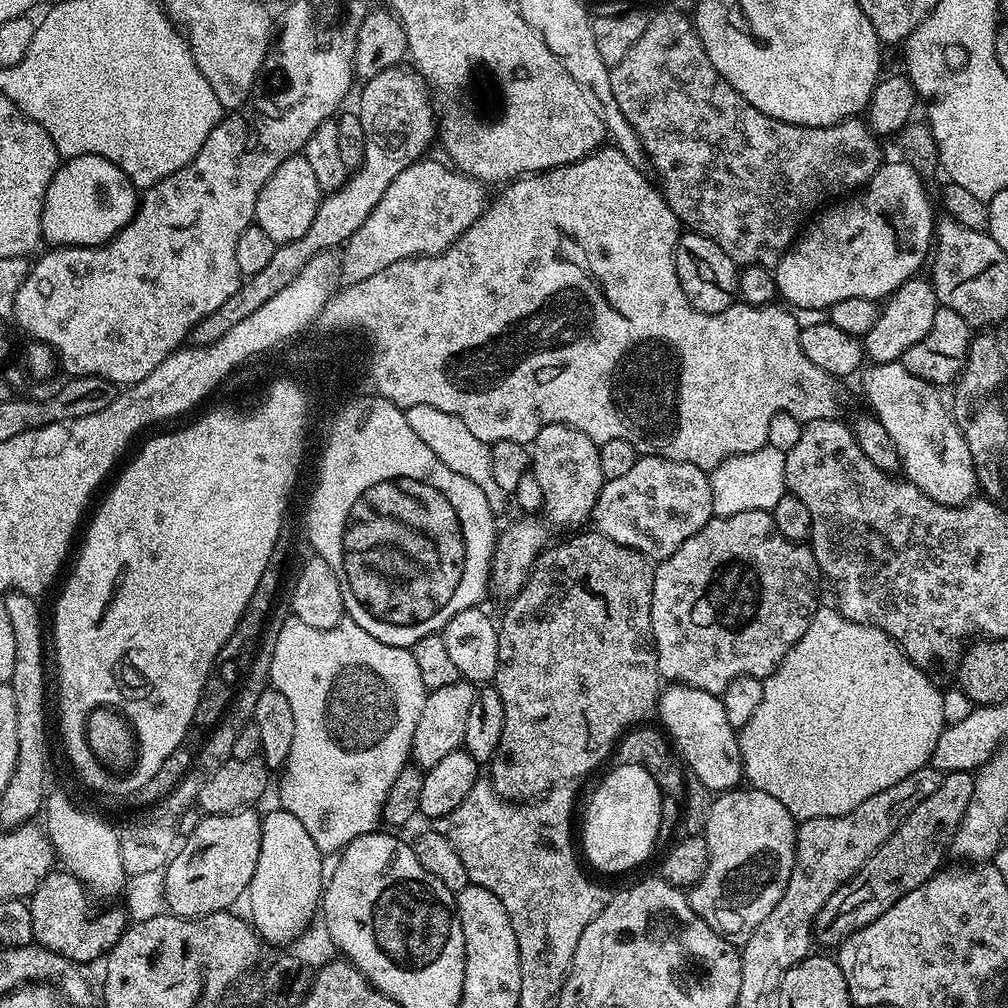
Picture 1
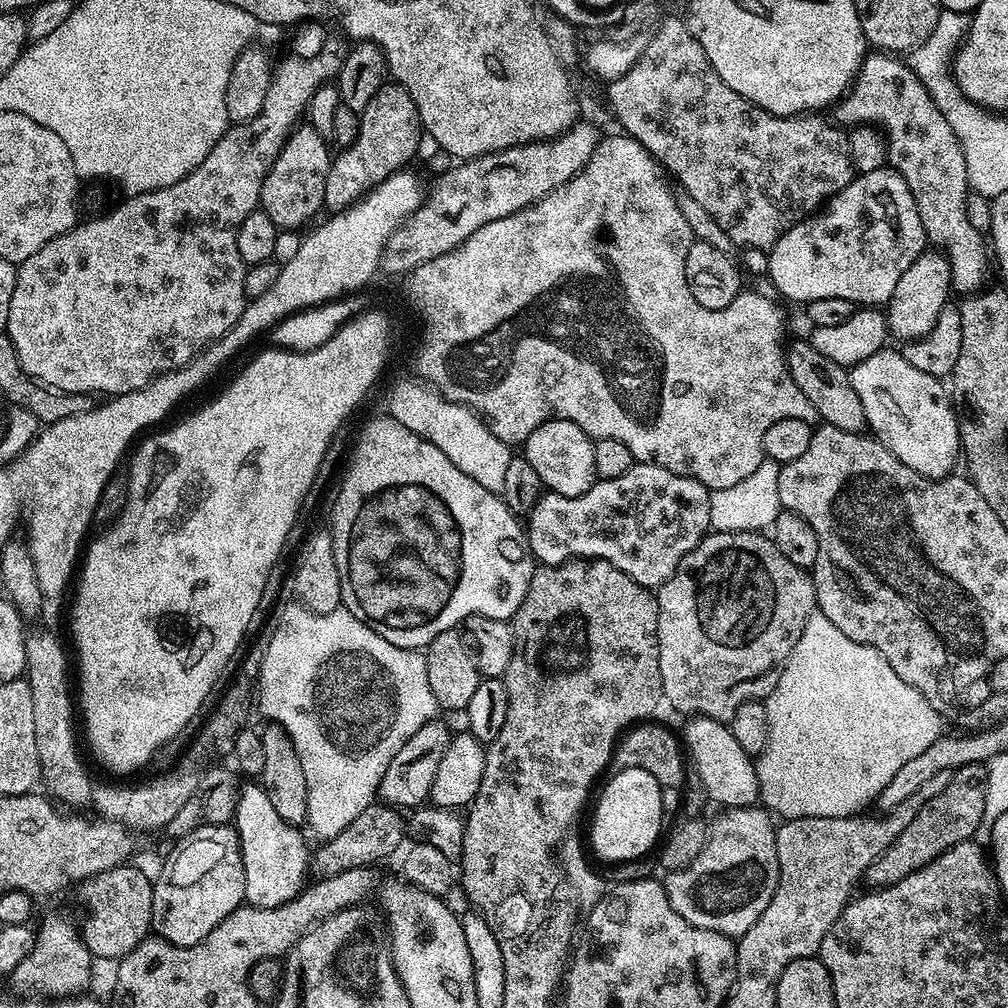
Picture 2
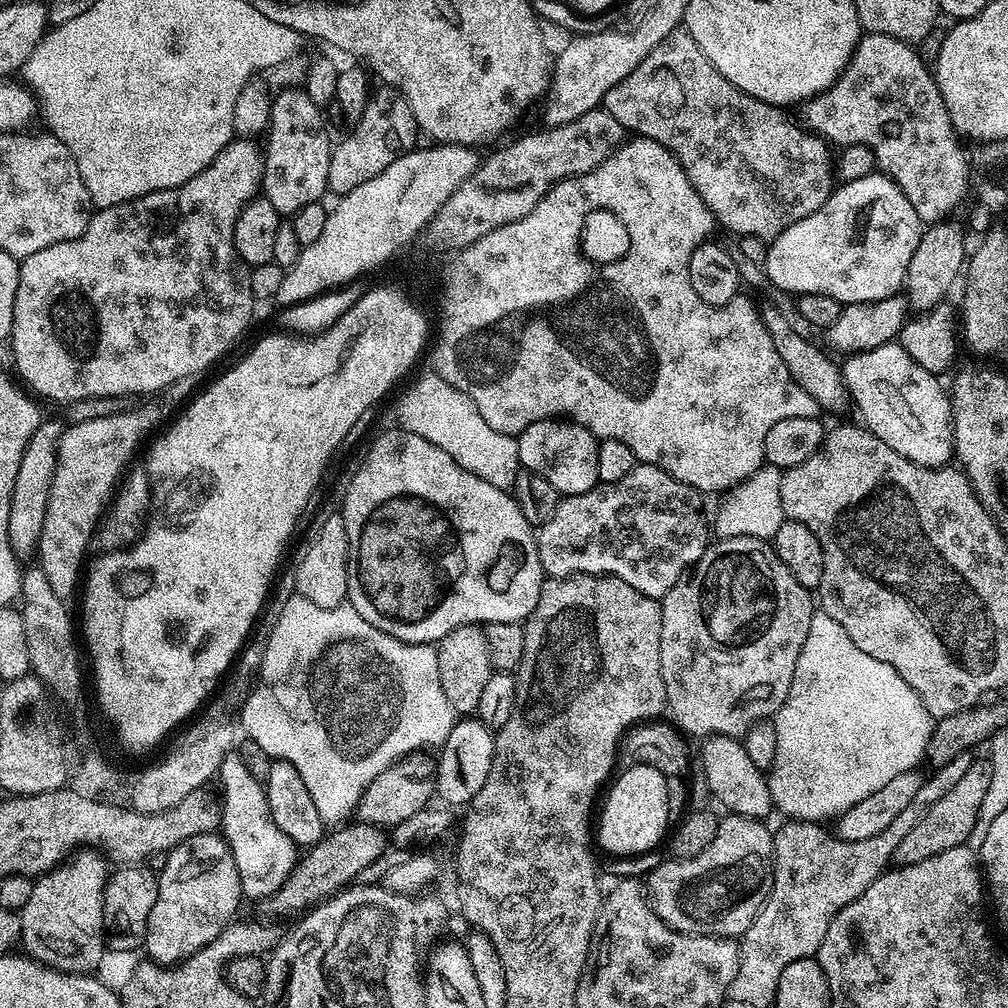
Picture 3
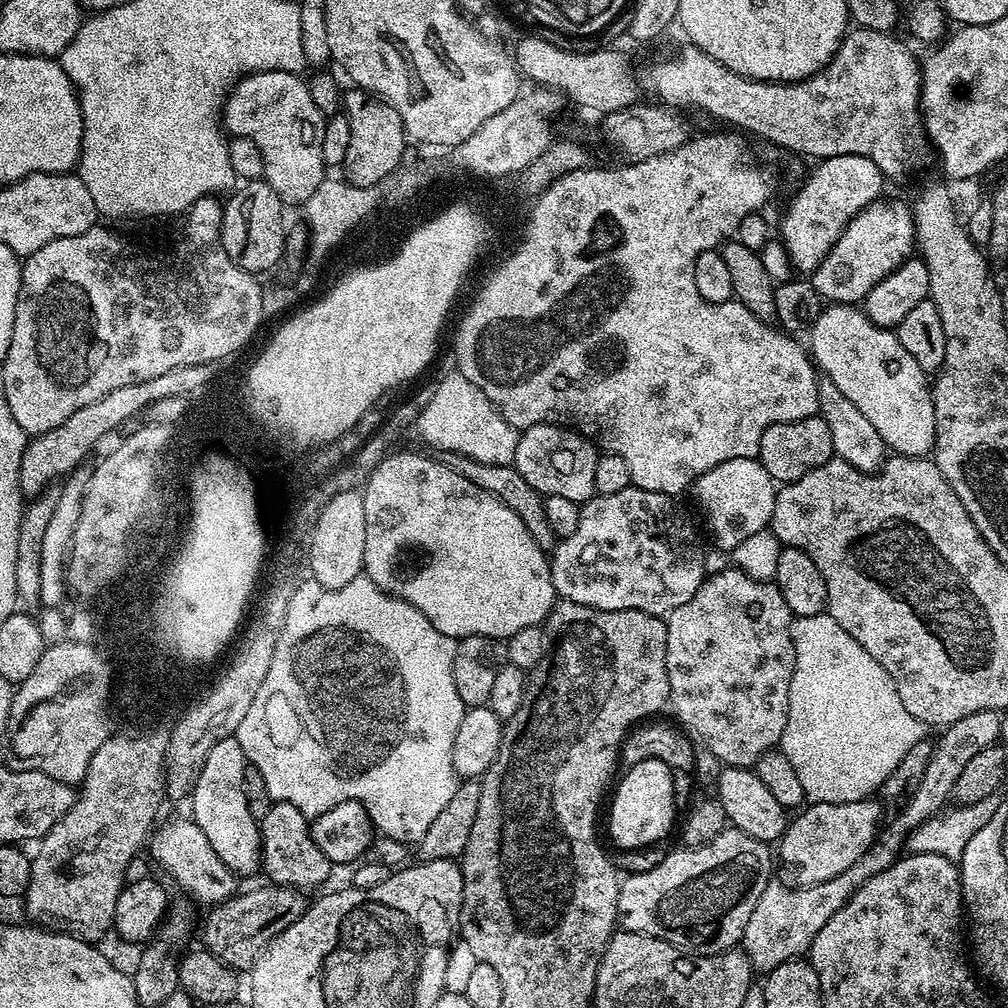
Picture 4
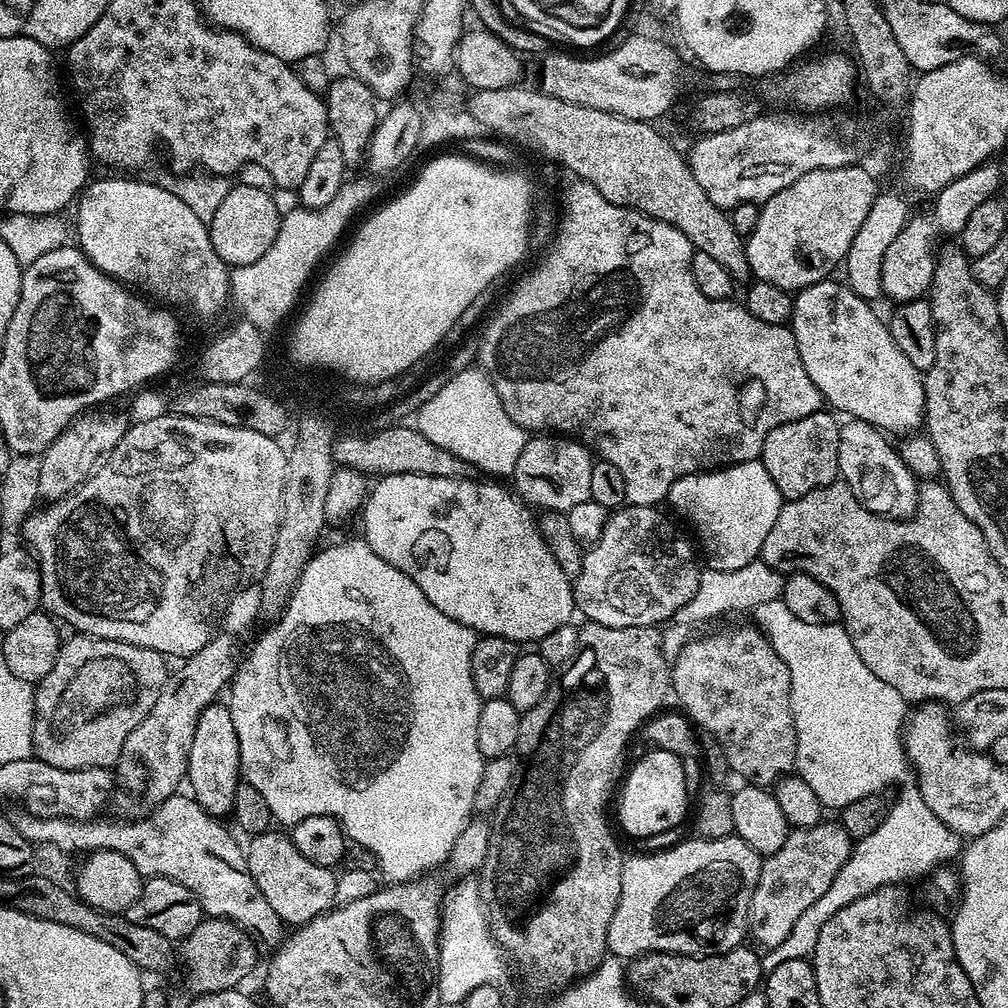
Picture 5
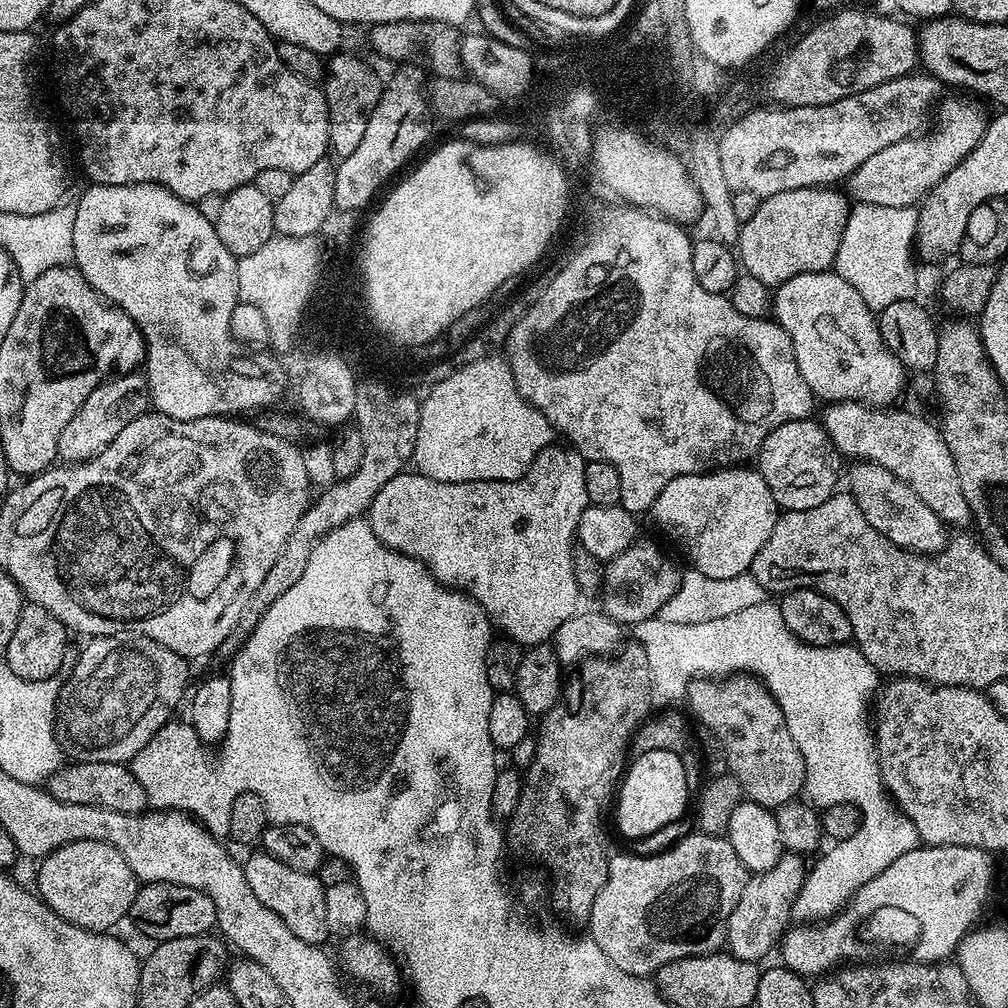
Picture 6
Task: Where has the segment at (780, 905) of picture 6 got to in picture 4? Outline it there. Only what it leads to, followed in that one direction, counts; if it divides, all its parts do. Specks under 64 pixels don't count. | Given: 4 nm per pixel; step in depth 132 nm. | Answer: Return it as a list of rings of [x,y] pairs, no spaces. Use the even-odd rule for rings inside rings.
[[[869,798],[841,804],[812,802],[797,811],[789,819],[788,828],[778,841],[779,847],[788,848],[784,852],[785,862],[800,868],[796,872],[800,879],[797,881],[805,885],[821,884],[830,882],[830,878],[838,878],[842,870],[850,870],[850,866],[854,866],[854,862],[858,862],[858,858],[862,858],[862,854],[866,854],[868,847],[877,839],[876,823],[880,820],[880,808],[879,799]]]

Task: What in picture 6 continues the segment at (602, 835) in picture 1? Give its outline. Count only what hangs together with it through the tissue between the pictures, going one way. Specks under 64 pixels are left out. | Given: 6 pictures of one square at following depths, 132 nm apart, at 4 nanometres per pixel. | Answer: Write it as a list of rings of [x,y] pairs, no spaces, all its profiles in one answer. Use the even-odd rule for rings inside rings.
[[[650,750],[639,753],[635,759],[633,764],[631,761],[627,765],[614,800],[616,828],[622,835],[628,836],[629,841],[641,840],[643,836],[654,834],[654,830],[662,830],[662,826],[670,826],[670,822],[681,819],[684,811],[690,808],[690,793],[681,753]]]

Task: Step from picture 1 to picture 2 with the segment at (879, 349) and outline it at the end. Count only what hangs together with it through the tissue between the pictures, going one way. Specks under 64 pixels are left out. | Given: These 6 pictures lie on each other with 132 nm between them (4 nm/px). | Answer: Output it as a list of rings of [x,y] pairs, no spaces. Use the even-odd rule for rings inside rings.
[[[926,250],[914,262],[910,262],[906,274],[898,278],[898,286],[894,286],[894,294],[886,305],[888,330],[900,342],[922,338],[938,322],[938,314],[942,314],[945,304],[949,303],[952,292],[952,275],[948,265],[948,257],[940,250]]]

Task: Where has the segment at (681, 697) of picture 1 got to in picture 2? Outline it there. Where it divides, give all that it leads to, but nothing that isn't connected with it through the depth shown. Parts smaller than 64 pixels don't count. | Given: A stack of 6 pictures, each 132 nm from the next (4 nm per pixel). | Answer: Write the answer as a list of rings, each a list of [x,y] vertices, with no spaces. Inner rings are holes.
[[[693,716],[687,721],[689,724],[682,732],[682,744],[686,749],[687,759],[696,767],[695,779],[701,788],[708,793],[709,801],[714,805],[724,804],[725,809],[729,808],[751,808],[760,800],[760,787],[758,786],[758,774],[753,757],[742,746],[738,746],[738,741],[734,739],[731,727],[727,723],[719,720],[712,720],[708,716]]]

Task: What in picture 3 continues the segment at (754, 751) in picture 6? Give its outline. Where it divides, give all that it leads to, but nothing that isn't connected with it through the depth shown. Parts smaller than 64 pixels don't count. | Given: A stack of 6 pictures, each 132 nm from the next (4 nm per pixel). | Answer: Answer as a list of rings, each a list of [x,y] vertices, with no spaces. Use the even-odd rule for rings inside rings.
[[[739,536],[725,540],[717,539],[709,543],[708,549],[702,554],[700,561],[687,573],[686,578],[680,579],[660,600],[660,609],[662,610],[660,661],[662,662],[662,682],[666,686],[668,699],[666,708],[669,713],[672,711],[671,723],[679,728],[681,733],[689,737],[700,736],[699,738],[709,736],[743,738],[760,721],[775,717],[790,694],[790,682],[794,682],[794,666],[798,666],[798,654],[802,654],[802,642],[806,642],[806,634],[810,634],[814,596],[809,589],[801,586],[794,578],[794,574],[790,574],[790,570],[786,570],[782,558],[778,558],[775,548],[769,541]]]

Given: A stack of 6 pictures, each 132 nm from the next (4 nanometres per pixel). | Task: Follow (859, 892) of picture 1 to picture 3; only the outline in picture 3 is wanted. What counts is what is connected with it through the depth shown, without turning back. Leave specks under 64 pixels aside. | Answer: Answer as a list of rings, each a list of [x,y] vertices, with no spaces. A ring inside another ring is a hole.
[[[973,759],[970,770],[962,774],[960,781],[948,793],[942,794],[922,818],[918,818],[918,826],[902,838],[894,860],[897,865],[922,862],[926,858],[934,858],[934,854],[942,854],[942,850],[954,850],[959,844],[967,844],[974,830],[974,822],[978,822],[978,810],[982,810],[982,801],[990,791],[990,782],[994,779],[991,759]]]

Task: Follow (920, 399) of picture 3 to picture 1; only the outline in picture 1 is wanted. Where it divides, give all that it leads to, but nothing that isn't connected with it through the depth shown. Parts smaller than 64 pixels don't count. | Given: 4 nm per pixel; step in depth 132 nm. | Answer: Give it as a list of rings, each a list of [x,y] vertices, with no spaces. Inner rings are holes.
[[[899,362],[872,364],[863,369],[863,376],[864,396],[873,408],[869,409],[894,438],[906,479],[918,486],[922,494],[934,498],[934,502],[942,502],[942,506],[958,508],[973,499],[978,492],[974,458],[949,405],[940,397],[941,389],[918,378],[918,374],[910,374]]]

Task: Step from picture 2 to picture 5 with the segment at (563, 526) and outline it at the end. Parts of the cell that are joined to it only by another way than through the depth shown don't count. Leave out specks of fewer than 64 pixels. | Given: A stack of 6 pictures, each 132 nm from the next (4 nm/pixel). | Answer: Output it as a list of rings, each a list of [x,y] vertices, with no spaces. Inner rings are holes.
[[[628,504],[623,508],[615,509],[615,511],[609,515],[599,540],[584,552],[582,570],[579,571],[573,581],[573,592],[575,594],[577,611],[580,614],[583,613],[586,616],[584,618],[589,623],[612,626],[615,629],[624,629],[626,626],[642,626],[643,628],[657,627],[673,619],[677,610],[688,602],[697,592],[698,582],[700,581],[700,568],[696,566],[696,560],[692,557],[692,548],[682,537],[676,536],[675,526],[659,512],[660,510],[661,509],[656,506],[638,506],[637,504]]]

